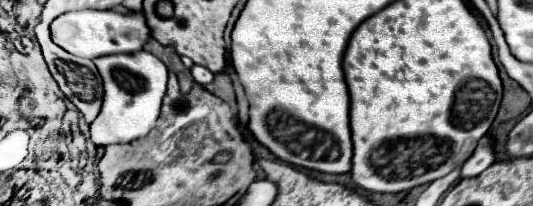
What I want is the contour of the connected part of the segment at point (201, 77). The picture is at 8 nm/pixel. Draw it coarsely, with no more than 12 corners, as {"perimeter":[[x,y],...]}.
{"perimeter":[[193,65],[193,79],[201,85],[213,81],[213,73],[207,67]]}

